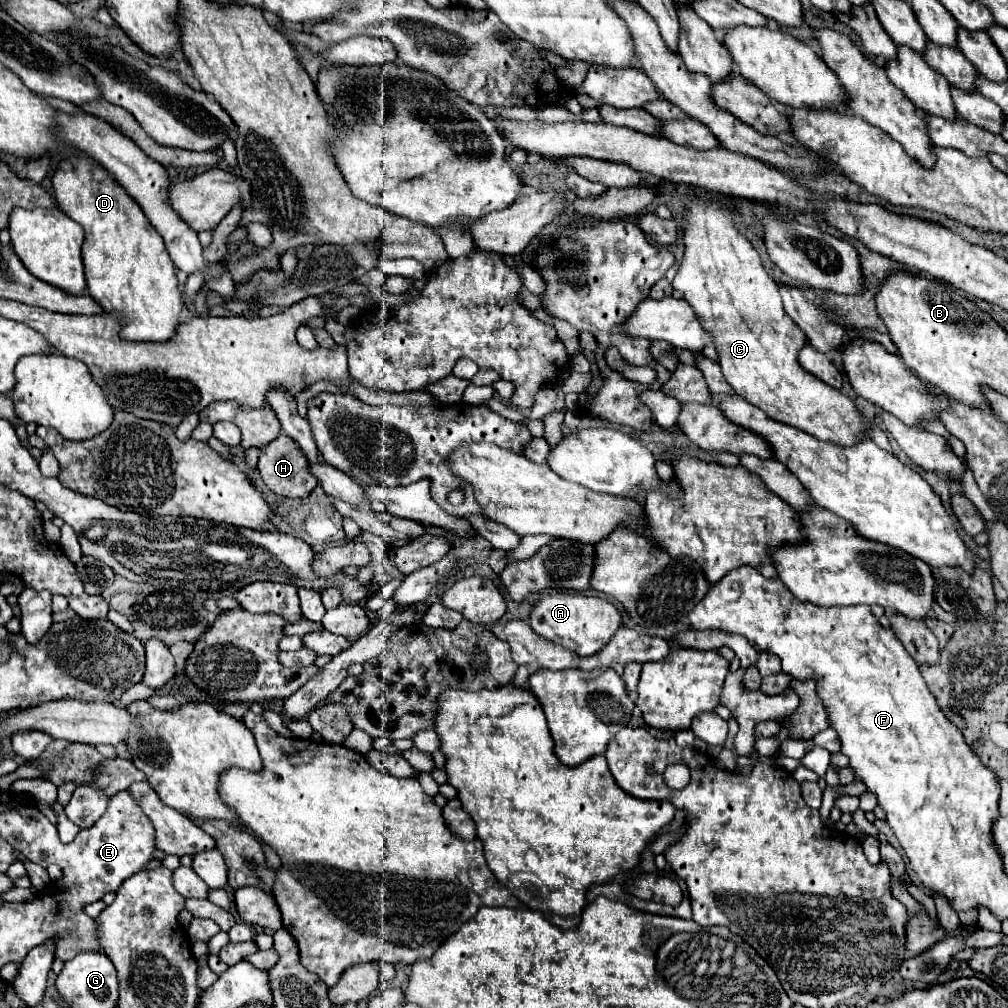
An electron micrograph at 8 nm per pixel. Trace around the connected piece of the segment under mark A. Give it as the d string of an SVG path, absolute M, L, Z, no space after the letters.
M546 593L534 601L530 611L530 627L540 637L564 645L582 657L590 657L596 651L600 651L612 639L612 635L620 625L622 625L622 617L618 607L596 595Z

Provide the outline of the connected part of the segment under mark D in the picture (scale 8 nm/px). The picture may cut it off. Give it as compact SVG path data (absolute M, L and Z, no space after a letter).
M70 155L62 159L52 177L52 187L58 209L86 231L82 261L88 293L108 313L128 319L120 337L150 343L168 341L180 321L184 303L180 299L176 267L140 205L92 157Z

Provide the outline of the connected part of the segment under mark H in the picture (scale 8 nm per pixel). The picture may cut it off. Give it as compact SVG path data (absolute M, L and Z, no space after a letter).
M280 435L264 447L258 469L266 487L280 497L306 499L318 485L308 471L308 459L304 459L298 443L288 439L288 435Z

